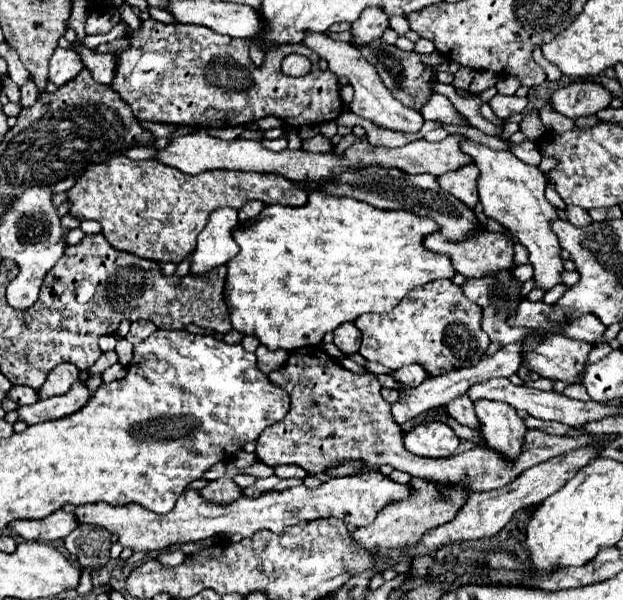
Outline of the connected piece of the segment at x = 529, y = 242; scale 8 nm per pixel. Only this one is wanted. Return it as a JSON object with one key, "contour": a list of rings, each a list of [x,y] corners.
{"contour":[[[464,140],[460,146],[462,152],[472,156],[474,164],[480,170],[478,194],[484,206],[484,214],[506,226],[514,234],[514,238],[528,248],[530,264],[534,266],[536,286],[550,290],[552,286],[560,284],[560,272],[564,268],[558,238],[550,230],[550,220],[556,218],[556,208],[544,196],[546,174],[536,166],[524,164],[512,152],[496,152],[472,140]]]}

